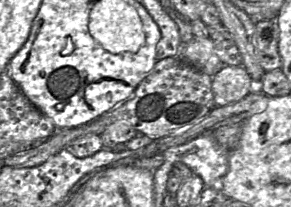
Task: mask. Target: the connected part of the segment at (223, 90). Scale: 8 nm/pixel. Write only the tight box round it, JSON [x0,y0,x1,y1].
[212,65,261,106]

